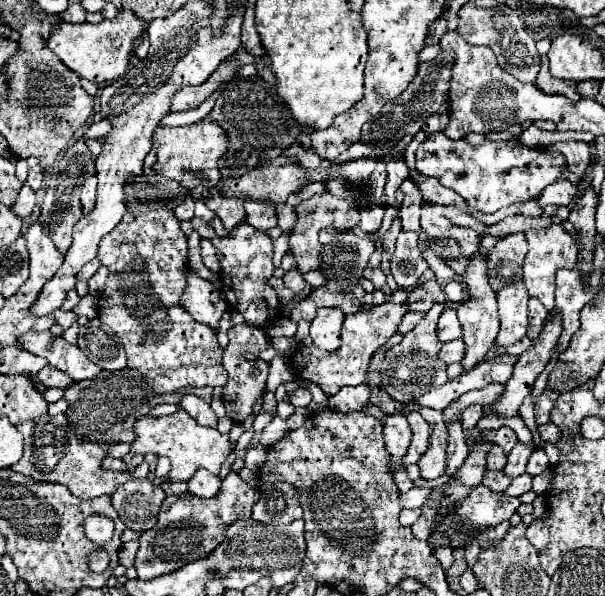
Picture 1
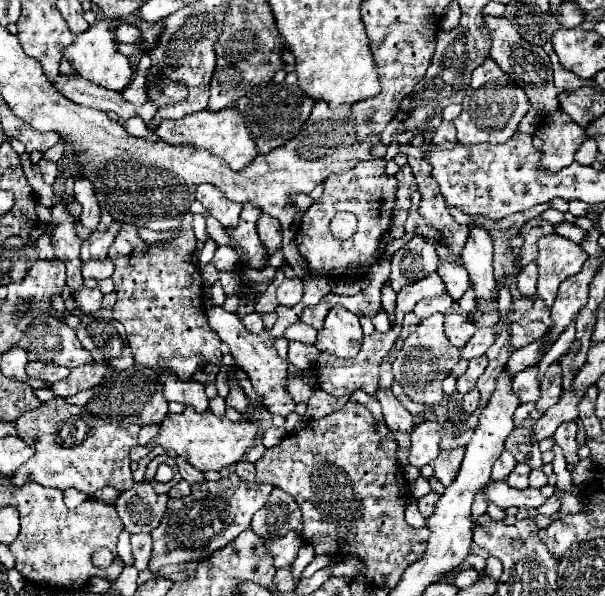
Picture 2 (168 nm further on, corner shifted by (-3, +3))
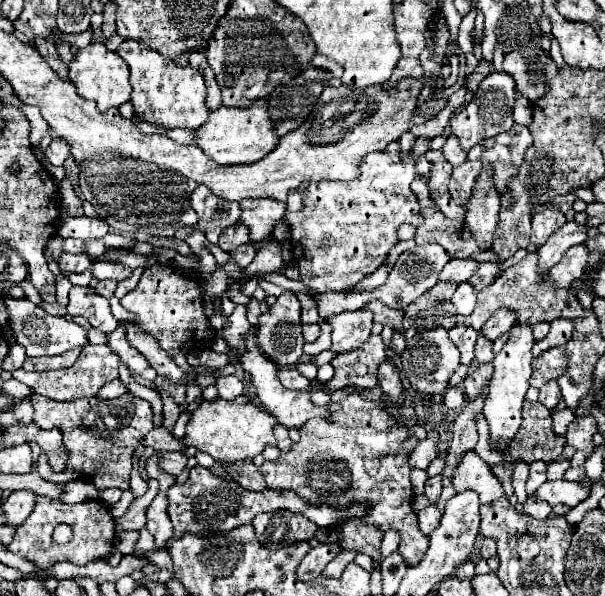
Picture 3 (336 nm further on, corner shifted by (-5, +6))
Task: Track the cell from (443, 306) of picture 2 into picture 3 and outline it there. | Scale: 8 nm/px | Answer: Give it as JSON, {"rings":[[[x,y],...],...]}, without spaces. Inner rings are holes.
{"rings":[[[438,281],[436,287],[432,291],[428,291],[428,293],[438,297],[440,301],[450,301],[454,291],[456,291],[456,283],[452,283],[452,281]]]}

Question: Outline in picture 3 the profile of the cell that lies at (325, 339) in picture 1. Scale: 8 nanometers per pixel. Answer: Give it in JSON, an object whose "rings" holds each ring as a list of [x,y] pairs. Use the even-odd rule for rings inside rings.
{"rings":[[[360,309],[352,313],[340,313],[328,319],[332,325],[332,351],[346,353],[358,349],[372,333],[372,311]]]}

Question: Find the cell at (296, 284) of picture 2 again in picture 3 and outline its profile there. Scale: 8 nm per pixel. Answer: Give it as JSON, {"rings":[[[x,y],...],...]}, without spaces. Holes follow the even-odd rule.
{"rings":[[[286,291],[260,317],[256,329],[258,347],[280,369],[294,365],[302,357],[304,337],[300,329],[300,303],[292,291]]]}

